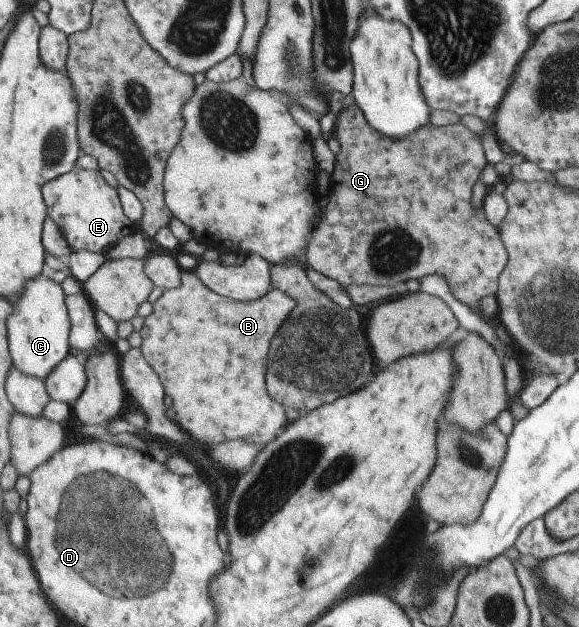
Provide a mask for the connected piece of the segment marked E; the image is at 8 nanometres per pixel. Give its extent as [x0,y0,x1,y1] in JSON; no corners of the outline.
[44,166,138,253]

